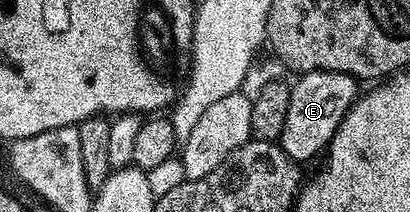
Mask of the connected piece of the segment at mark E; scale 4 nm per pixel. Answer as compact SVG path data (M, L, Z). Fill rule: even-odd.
M304 72L295 80L298 81L293 81L290 90L284 130L277 143L282 145L288 158L303 162L329 149L330 139L360 95L360 84L354 77L339 72Z

